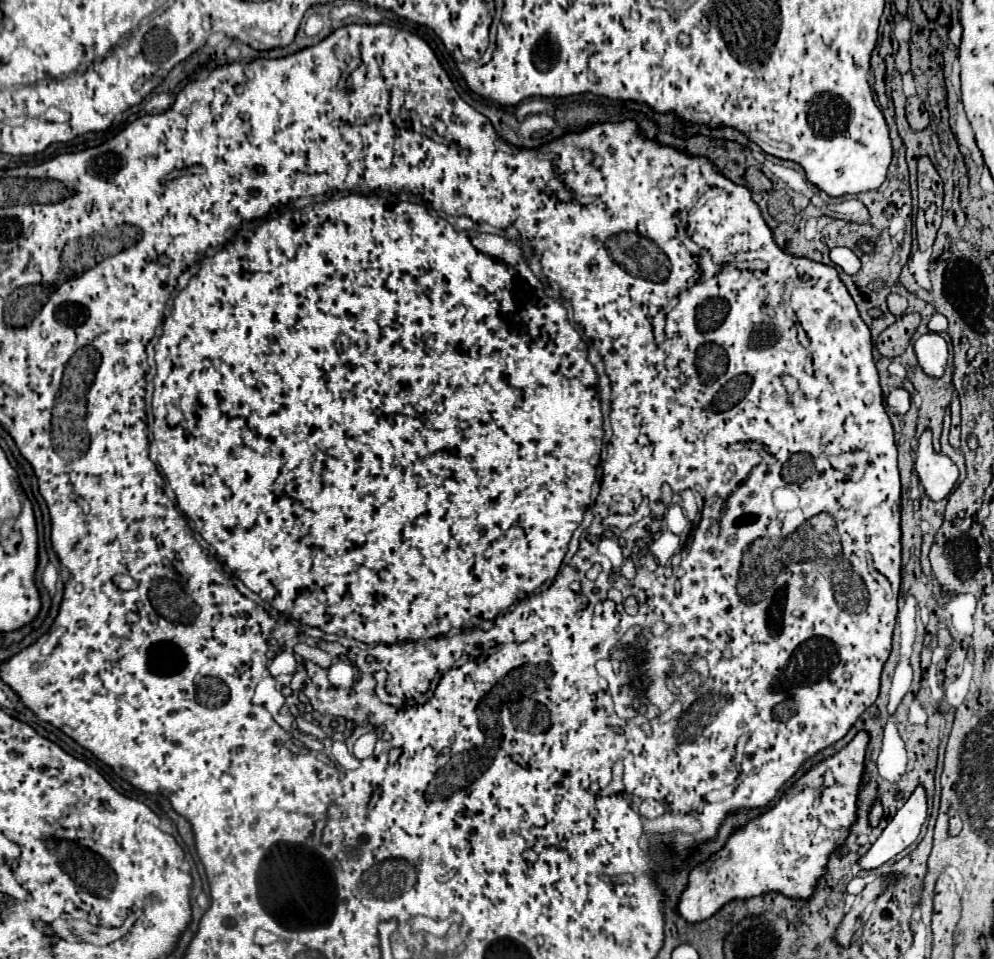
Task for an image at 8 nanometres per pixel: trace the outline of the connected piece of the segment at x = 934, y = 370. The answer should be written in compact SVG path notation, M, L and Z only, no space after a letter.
M924 334L916 340L914 344L914 350L916 350L916 356L918 356L918 362L920 366L924 368L926 374L930 376L942 376L944 372L944 366L946 366L946 356L948 356L948 348L946 348L946 342L940 334Z

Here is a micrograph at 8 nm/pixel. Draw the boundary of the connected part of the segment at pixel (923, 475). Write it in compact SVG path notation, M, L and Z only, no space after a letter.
M924 432L920 436L920 444L914 456L916 456L914 466L926 494L932 500L946 498L958 482L958 468L952 466L952 460L948 456L934 452L930 432Z

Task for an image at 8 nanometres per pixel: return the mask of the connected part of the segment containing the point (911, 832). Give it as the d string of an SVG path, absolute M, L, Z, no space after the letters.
M916 788L906 804L896 812L896 816L888 822L880 838L872 844L872 848L862 856L860 868L874 870L882 866L886 860L894 858L898 852L908 848L920 834L922 824L928 818L928 804L924 788Z

